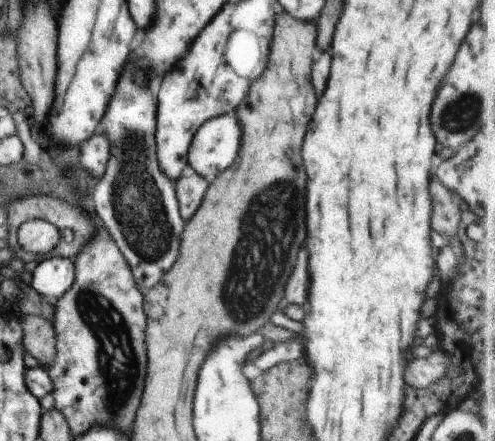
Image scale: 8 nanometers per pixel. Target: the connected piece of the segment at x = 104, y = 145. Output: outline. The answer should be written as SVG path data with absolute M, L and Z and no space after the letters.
M96 132L89 140L82 142L79 150L79 164L85 167L95 181L106 171L111 156L111 141L105 133Z

